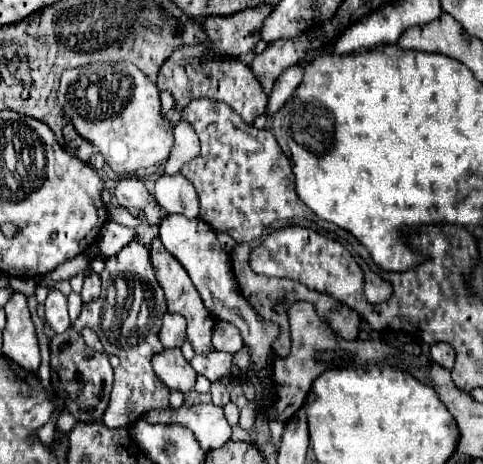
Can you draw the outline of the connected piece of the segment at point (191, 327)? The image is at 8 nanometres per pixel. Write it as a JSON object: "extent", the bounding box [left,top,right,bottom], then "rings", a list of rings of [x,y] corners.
{"extent":[150,237,216,353],"rings":[[[156,237],[150,245],[150,259],[152,259],[152,265],[156,269],[156,279],[160,283],[160,287],[164,289],[166,293],[166,303],[168,303],[168,311],[170,313],[180,313],[186,317],[188,321],[188,339],[190,343],[194,345],[194,351],[196,353],[208,353],[212,351],[212,343],[210,343],[210,337],[212,337],[212,329],[214,329],[214,323],[216,319],[210,317],[210,311],[206,311],[206,305],[202,303],[202,297],[198,295],[194,283],[188,279],[188,273],[186,269],[178,263],[178,259],[174,259],[162,245],[160,237]]]}

